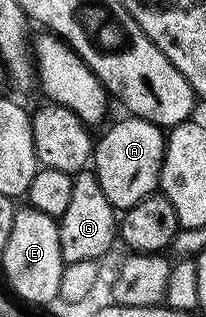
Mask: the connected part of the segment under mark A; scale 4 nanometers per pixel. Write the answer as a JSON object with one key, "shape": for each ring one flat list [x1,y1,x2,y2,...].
{"shape":[[125,115,122,118,122,121,115,122,102,137,96,138,91,162,92,172,96,173,99,179,99,187,103,187,103,195,107,195,113,208,118,211,130,209,132,205,139,203,144,197,152,195,160,186,166,138,161,126,147,123,147,119,139,119,132,115]]}

